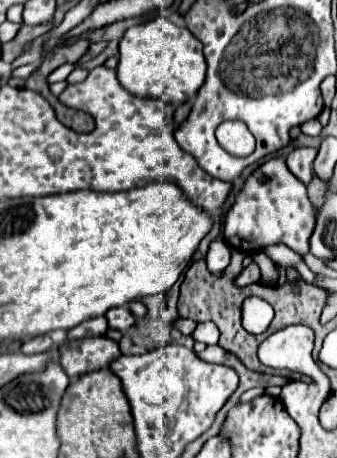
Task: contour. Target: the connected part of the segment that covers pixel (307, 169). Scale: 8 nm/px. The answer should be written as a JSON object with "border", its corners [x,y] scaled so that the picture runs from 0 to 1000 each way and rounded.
{"border":[[[896,321],[896,325],[872,325],[855,343],[849,343],[849,360],[866,373],[866,382],[878,382],[902,404],[914,404],[932,386],[932,356],[938,343],[938,325],[932,321]]]}

